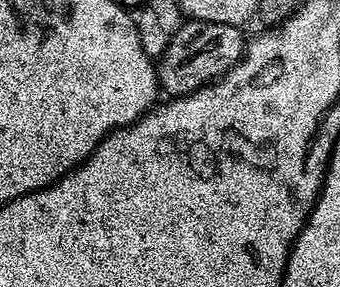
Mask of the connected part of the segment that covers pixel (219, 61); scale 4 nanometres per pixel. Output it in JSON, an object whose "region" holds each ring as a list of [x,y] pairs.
{"region":[[[192,20],[182,21],[177,31],[171,34],[166,44],[166,50],[156,63],[157,81],[162,91],[166,90],[166,95],[175,98],[184,98],[187,94],[193,94],[201,86],[208,86],[217,78],[222,78],[228,70],[240,60],[245,53],[247,45],[246,35],[241,35],[242,31],[236,26],[227,24],[215,24],[214,22],[195,22]]]}

